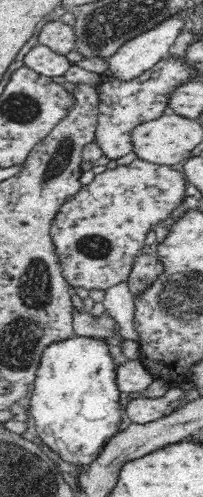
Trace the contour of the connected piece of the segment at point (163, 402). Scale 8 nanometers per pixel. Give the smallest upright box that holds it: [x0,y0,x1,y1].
[126,387,185,425]

